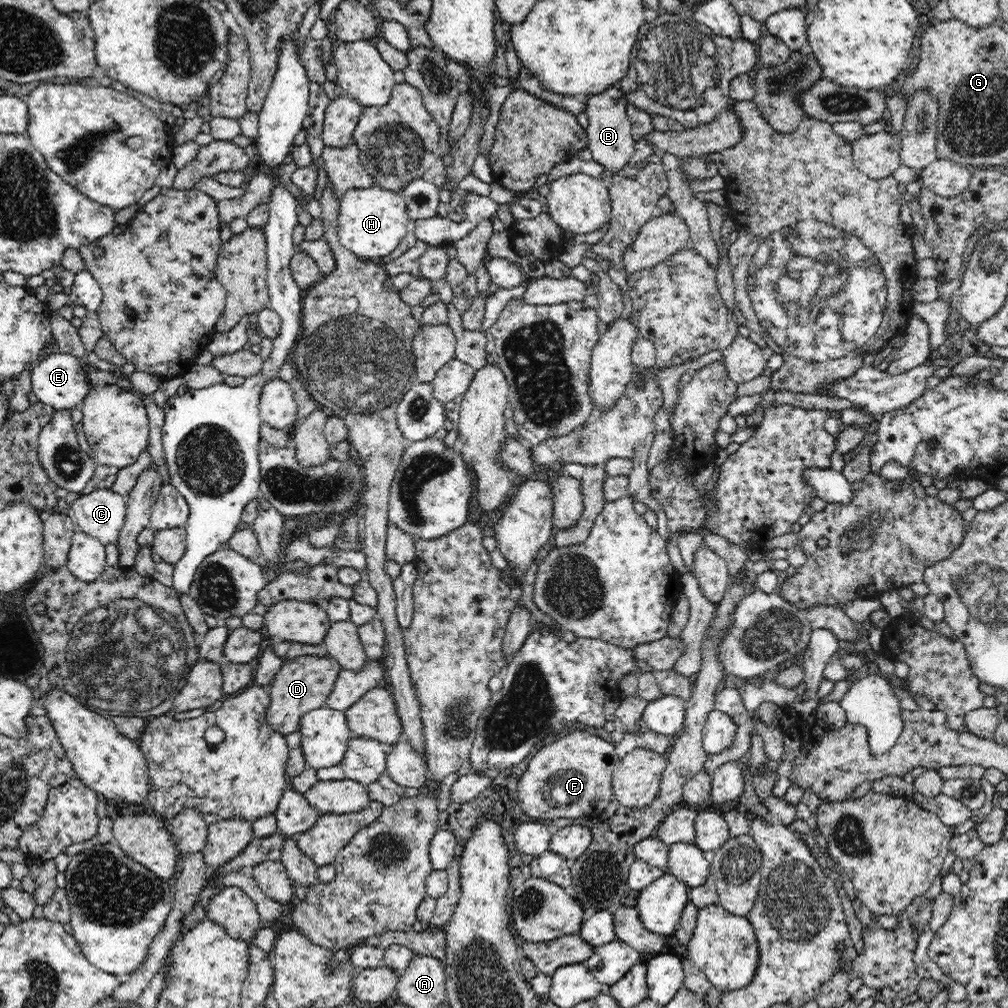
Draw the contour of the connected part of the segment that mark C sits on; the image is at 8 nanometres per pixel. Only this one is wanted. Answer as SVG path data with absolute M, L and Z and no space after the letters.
M96 489L78 497L70 514L76 530L97 538L103 545L115 544L125 523L126 496L112 489Z

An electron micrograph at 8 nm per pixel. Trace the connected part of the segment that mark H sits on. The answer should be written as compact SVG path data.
M374 186L348 190L339 203L339 233L342 246L362 259L378 260L396 250L406 236L410 220L405 201L398 192Z

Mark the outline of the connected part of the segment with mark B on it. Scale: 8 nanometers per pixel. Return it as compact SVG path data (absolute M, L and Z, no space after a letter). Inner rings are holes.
M610 88L586 97L588 146L592 159L612 176L618 176L632 160L637 143L631 133L631 120L627 115L627 100L620 89Z

